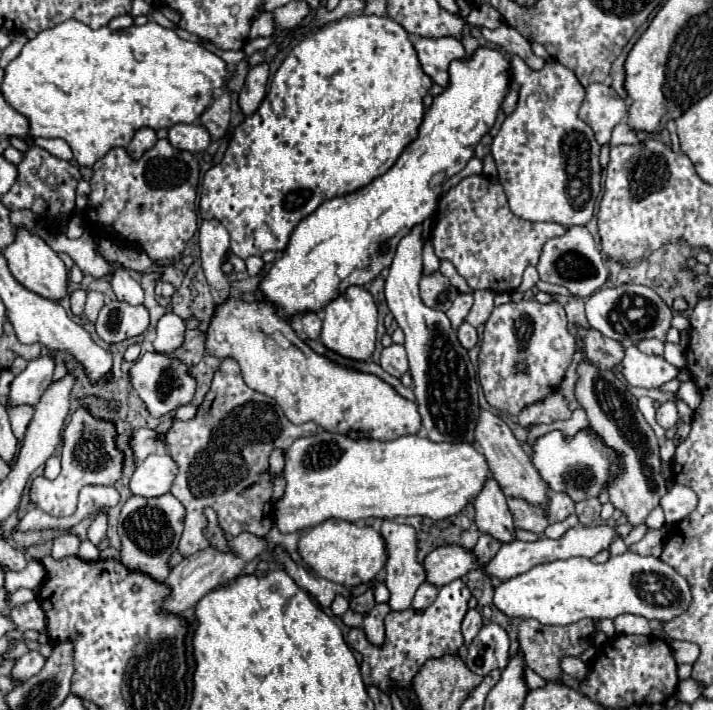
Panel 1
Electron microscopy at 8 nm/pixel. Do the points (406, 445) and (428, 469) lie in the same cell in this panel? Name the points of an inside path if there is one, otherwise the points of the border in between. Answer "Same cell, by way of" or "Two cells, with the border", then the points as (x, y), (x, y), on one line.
Same cell, by way of (416, 457)

